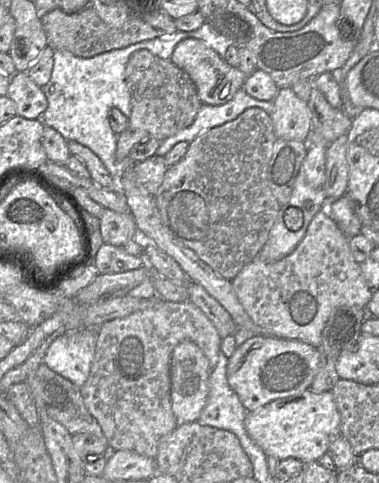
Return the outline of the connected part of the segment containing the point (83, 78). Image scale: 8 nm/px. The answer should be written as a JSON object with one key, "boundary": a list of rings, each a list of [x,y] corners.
{"boundary":[[[204,22],[193,31],[176,31],[171,35],[146,40],[129,45],[125,48],[114,49],[82,58],[68,51],[54,50],[54,64],[50,80],[41,87],[48,106],[41,116],[44,126],[49,126],[59,132],[66,141],[75,141],[89,148],[102,161],[113,179],[113,188],[107,190],[121,191],[121,165],[116,159],[117,136],[110,128],[108,112],[111,108],[118,108],[127,118],[131,115],[131,97],[125,80],[126,65],[130,56],[138,50],[146,49],[161,59],[170,59],[176,45],[186,39],[202,40],[221,58],[233,41],[220,34],[213,26]]]}

